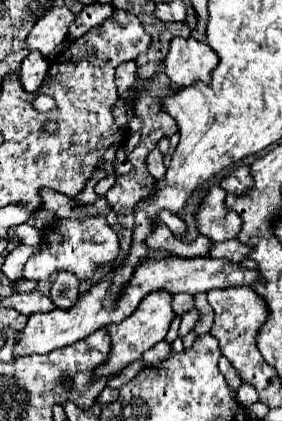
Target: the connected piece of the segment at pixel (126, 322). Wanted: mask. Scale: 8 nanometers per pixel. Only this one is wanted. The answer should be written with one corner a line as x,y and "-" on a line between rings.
155,291
151,295
147,295
139,307
135,309
133,315
129,315
127,319
123,319
119,325
107,325
107,333
111,337
111,351
109,351
109,357
103,365
95,367
93,375
95,379
101,379
101,377
111,377
111,375
117,375
119,371
123,371
127,365
131,365
133,361
141,359
141,355
151,349
155,343
163,341
167,331
169,331
169,325
173,321
175,313
171,309
171,293
167,291

